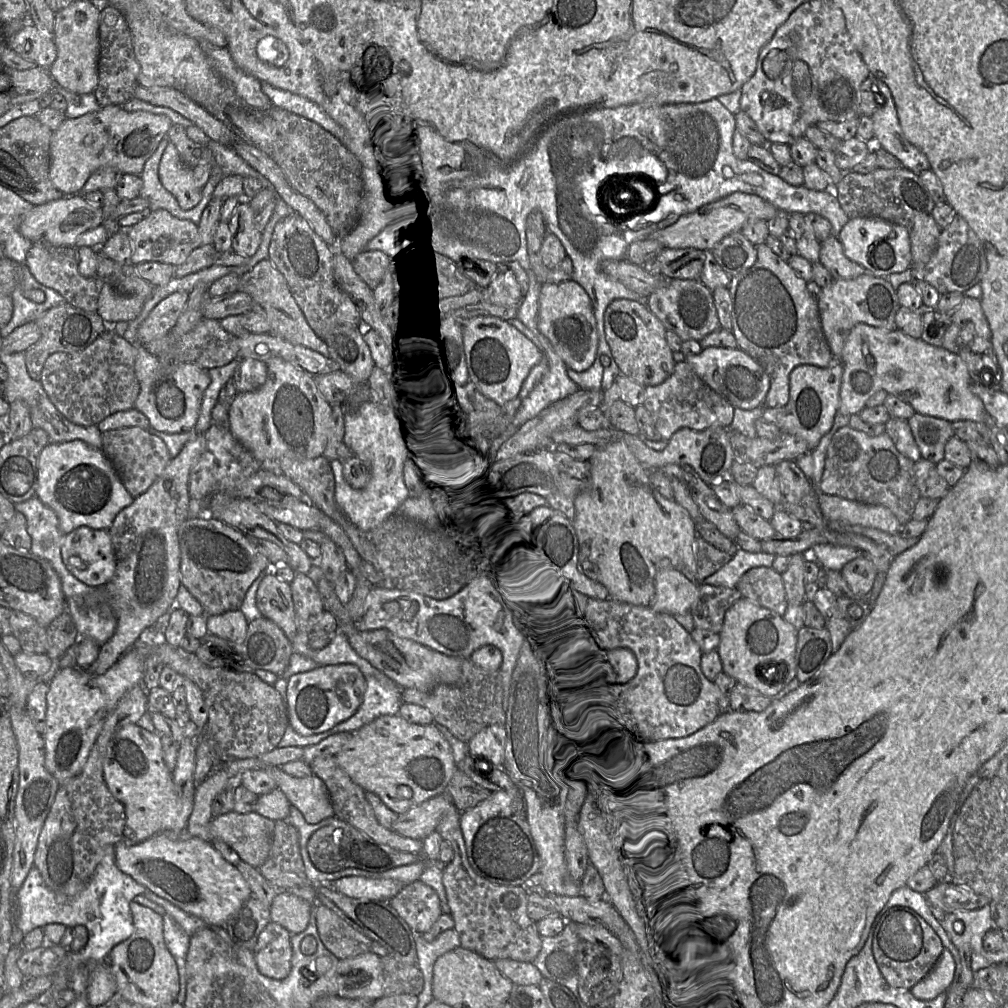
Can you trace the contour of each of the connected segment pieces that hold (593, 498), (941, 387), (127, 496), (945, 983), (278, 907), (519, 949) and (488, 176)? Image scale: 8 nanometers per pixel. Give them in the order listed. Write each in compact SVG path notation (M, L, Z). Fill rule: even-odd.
M622 440L613 441L603 447L597 447L591 458L588 485L578 493L574 500L573 518L567 521L567 529L570 532L571 563L581 574L596 581L603 588L603 593L613 600L643 606L656 612L670 615L690 613L698 595L699 582L695 579L695 539L696 522L691 518L689 512L679 505L674 499L664 498L651 484L649 480L650 471L643 468L626 443Z
M864 323L856 324L847 336L837 362L843 367L838 410L841 414L858 414L875 392L884 390L923 415L950 422L972 420L986 425L995 423L982 400L971 391L973 380L959 354L911 337L899 329L886 330Z
M82 440L49 443L43 448L38 458L36 495L53 509L64 535L80 526L109 530L117 514L135 499L102 449Z
M944 947L943 952L929 974L910 989L919 1000L932 1000L947 992L954 980L956 964L951 952Z
M288 891L278 892L270 908L271 921L280 924L291 934L297 934L304 931L309 923L313 904L304 898L290 893Z
M451 805L438 823L436 830L448 841L453 851L452 860L443 869L443 885L446 900L450 907L450 915L454 920L454 930L460 940L460 946L494 961L496 959L511 959L520 962L533 962L542 947L542 937L538 932L537 923L529 918L527 904L529 892L524 886L504 886L492 883L477 875L469 864L463 834L460 827L461 812Z
M738 89L732 93L721 95L718 98L700 103L669 104L669 105L629 104L629 105L619 106L616 108L574 110L575 112L578 113L561 118L559 120L554 120L553 122L548 124L546 128L543 130L543 132L539 135L539 137L535 140L535 142L530 146L530 148L512 164L506 167L496 167L495 169L484 172L478 176L470 177L458 183L445 196L442 196L440 200L435 201L433 204L427 207L418 206L401 196L397 197L396 209L391 221L384 228L382 233L375 236L367 243L363 251L386 250L392 253L394 256L409 256L416 258L422 258L422 256L425 256L427 254L437 254L437 255L446 256L447 258L450 258L453 261L461 261L464 259L479 259L479 260L493 262L494 264L501 264L501 263L508 263L515 261L518 262L523 267L529 278L529 286L527 293L524 296L524 298L520 300L521 302L517 308L518 309L517 319L520 320L528 329L530 329L539 340L543 348L543 353L544 355L546 355L548 361L548 370L545 373L545 375L542 377L542 379L539 381L539 383L530 392L530 394L521 400L521 404L519 408L515 412L515 415L511 423L506 427L506 429L500 435L488 436L488 439L483 440L481 444L479 444L476 447L476 449L473 450L473 457L471 461L467 464L465 469L463 470L463 482L469 479L473 474L476 475L477 465L479 465L484 458L490 456L490 454L494 452L494 448L496 448L498 441L504 441L510 438L511 436L513 436L520 429L520 427L522 427L528 420L537 416L550 404L565 399L566 397L577 392L579 389L594 389L594 390L601 389L604 368L601 364L600 357L602 355L611 356L612 361L616 362L612 355L610 346L606 341L606 336L605 336L604 315L607 307L612 301L616 299L629 299L647 304L647 298L641 297L637 293L626 288L620 282L613 280L612 278L604 274L601 270L601 264L604 261L624 260L627 250L632 243L641 240L646 240L654 232L673 225L675 222L678 221L678 219L681 216L691 213L706 204L724 198L734 192L744 192L748 194L757 195L762 199L764 199L765 201L777 207L779 210L786 211L787 213L798 212L804 215L807 213L819 214L820 216L826 218L830 222L831 235L835 237L839 235L841 229L848 222L849 218L841 208L838 199L834 193L834 190L828 189L824 191L816 191L816 190L808 189L804 185L793 186L788 182L786 182L785 180L783 180L779 175L774 175L765 171L757 164L755 164L753 161L751 161L749 158L747 158L746 160L741 160L734 155L732 143L733 143L734 133L736 132L735 114L741 111L740 99L741 99L741 89ZM750 173L757 173L761 175L763 177L763 184L757 186L748 183L748 174ZM630 178L646 181L648 187L645 188L652 192L652 198L650 199L650 203L641 204L640 192L629 192L628 200L631 202L631 205L629 210L624 211L623 209L615 208L615 204L611 204L611 202L614 202L616 200L613 200L613 198L610 197L618 197L618 192L619 192L618 190L620 189L621 184L624 184L625 181L629 181ZM534 210L538 210L542 213L548 233L554 234L560 240L566 251L567 256L571 259L573 264L573 275L571 279L585 289L585 291L587 292L587 294L589 295L592 301L594 315L597 323L599 343L593 365L584 372L577 372L571 369L570 367L567 367L566 364L563 362L563 360L554 351L548 338L545 337L538 329L537 321L538 321L538 311L539 311L539 295L542 284L536 279L535 274L531 270L530 260L527 251L527 241L526 241L526 219L528 215Z

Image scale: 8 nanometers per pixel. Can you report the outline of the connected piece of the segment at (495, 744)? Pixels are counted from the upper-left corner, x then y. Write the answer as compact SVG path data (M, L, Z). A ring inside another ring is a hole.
M504 725L484 728L469 741L469 754L485 758L486 764L499 767L504 764L507 742L507 729Z

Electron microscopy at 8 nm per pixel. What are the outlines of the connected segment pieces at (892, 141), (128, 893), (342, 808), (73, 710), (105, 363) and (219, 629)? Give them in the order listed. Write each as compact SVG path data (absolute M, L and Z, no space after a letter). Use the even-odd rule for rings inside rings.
M878 79L877 88L884 97L883 104L873 113L874 143L894 155L902 165L919 174L930 169L926 155L905 137L890 89Z
M114 847L106 850L87 887L67 902L57 900L55 892L45 884L40 871L34 865L21 887L13 893L14 926L26 935L37 927L51 923L67 927L84 925L89 932L86 946L79 952L66 948L71 956L71 971L74 968L88 967L91 963L107 962L112 949L134 932L130 903L134 897L145 894L147 890L149 890L147 887L118 868Z
M335 756L318 757L309 765L313 775L320 778L326 784L335 816L381 844L387 845L398 851L422 855L422 840L404 837L379 823L372 806L366 799L366 791L352 781L349 775L339 766Z
M134 643L134 645L102 675L95 675L88 670L77 667L66 667L60 669L50 681L50 688L46 696L46 732L44 734L46 750L45 765L47 770L60 785L81 773L107 717L128 691L142 684L145 658L140 656L135 646Z
M106 325L106 330L81 351L56 352L43 367L41 384L55 407L71 422L98 425L106 417L135 407L140 385L135 374L136 345Z
M240 609L206 617L208 633L235 643L244 641L249 623Z

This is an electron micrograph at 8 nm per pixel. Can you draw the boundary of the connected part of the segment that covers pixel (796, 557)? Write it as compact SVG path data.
M795 553L790 556L787 569L781 574L788 605L802 605L809 598L810 587L803 576L807 554Z

